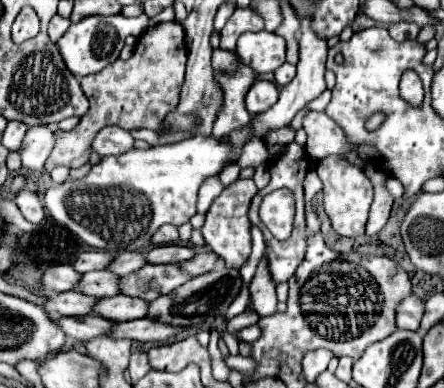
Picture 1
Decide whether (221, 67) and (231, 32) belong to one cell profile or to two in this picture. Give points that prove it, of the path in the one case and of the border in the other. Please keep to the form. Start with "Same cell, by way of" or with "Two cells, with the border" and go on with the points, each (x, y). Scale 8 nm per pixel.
Two cells, with the border (219, 46), (222, 49), (232, 50), (233, 52), (235, 52)

